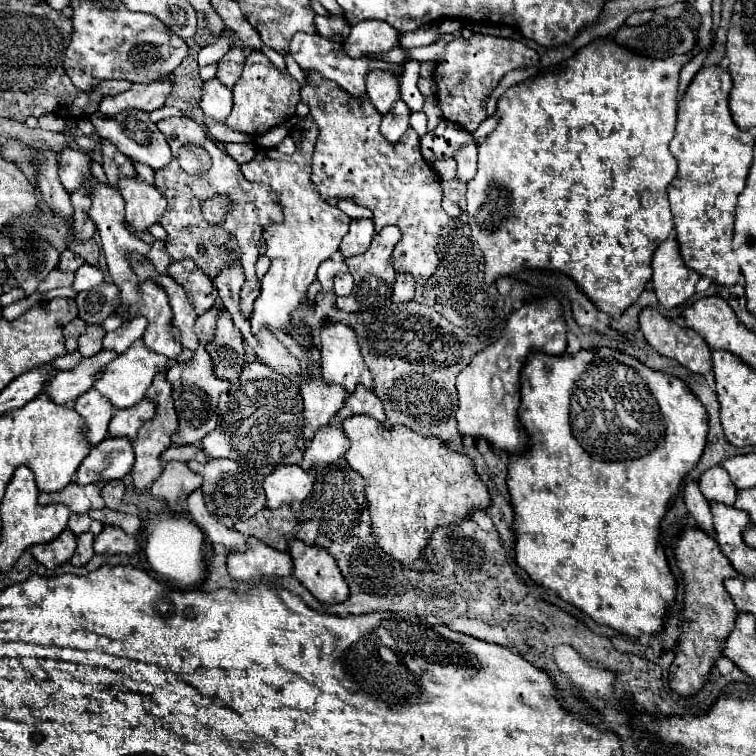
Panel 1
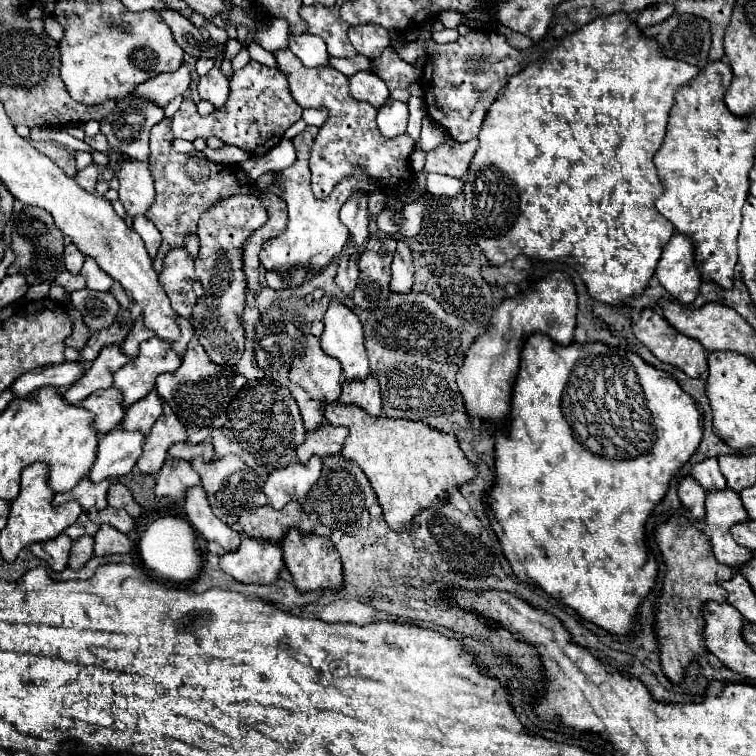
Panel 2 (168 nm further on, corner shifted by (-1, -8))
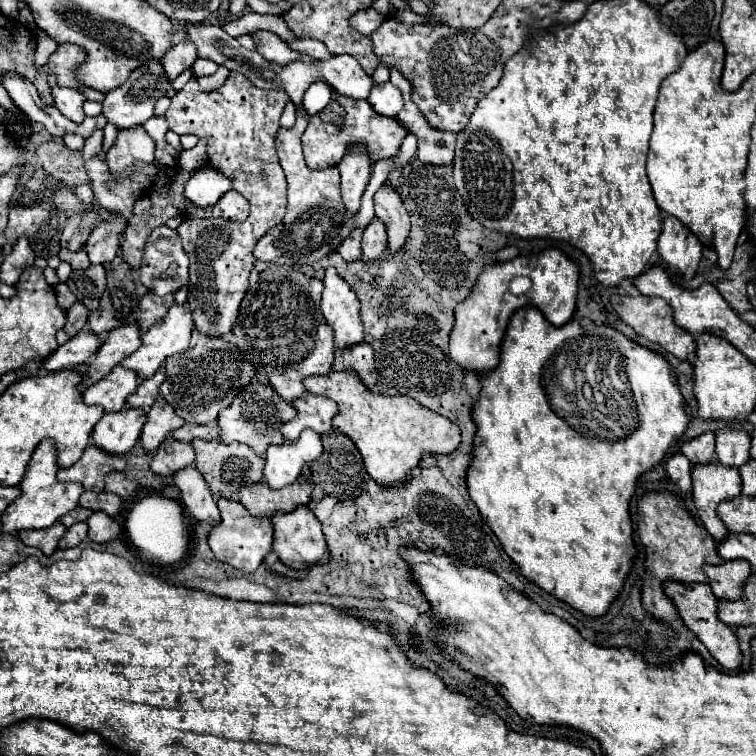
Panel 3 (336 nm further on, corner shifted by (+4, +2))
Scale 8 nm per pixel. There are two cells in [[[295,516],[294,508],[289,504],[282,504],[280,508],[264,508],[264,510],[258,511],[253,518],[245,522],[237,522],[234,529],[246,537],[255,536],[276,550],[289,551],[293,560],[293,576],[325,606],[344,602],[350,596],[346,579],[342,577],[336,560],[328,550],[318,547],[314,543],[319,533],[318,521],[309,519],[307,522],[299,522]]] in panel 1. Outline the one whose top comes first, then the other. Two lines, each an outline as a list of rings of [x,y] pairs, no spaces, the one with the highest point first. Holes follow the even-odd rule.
[[[282,504],[280,508],[258,511],[253,518],[237,522],[234,529],[246,537],[255,536],[280,551],[289,551],[289,543],[293,539],[302,540],[306,545],[315,545],[319,533],[318,521],[309,519],[299,522],[295,516],[294,508]]]
[[[293,539],[289,543],[289,553],[293,560],[293,576],[316,600],[325,606],[347,600],[349,586],[328,550]]]

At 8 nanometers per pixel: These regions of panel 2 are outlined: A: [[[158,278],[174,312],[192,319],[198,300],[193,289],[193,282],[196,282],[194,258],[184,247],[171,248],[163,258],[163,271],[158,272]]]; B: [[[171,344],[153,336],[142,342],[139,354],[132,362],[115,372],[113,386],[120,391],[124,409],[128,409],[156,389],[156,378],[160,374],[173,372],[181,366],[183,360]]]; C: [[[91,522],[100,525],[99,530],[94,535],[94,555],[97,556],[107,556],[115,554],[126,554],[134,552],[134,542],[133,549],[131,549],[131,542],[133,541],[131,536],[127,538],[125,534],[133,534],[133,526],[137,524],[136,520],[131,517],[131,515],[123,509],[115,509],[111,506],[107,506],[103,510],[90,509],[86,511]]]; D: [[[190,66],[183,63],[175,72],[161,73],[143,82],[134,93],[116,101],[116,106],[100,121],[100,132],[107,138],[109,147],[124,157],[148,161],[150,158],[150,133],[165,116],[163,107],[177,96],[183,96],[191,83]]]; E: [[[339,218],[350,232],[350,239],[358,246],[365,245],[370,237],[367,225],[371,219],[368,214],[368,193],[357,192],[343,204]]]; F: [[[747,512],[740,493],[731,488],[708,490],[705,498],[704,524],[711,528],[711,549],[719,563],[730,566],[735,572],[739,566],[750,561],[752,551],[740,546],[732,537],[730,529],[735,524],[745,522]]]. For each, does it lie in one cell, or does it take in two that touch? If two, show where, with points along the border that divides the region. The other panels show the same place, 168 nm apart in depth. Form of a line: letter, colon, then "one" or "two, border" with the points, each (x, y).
A: one
B: one
C: two, border (100, 525), (112, 525), (124, 534)
D: two, border (133, 93), (137, 96), (145, 97), (162, 107)
E: one
F: one

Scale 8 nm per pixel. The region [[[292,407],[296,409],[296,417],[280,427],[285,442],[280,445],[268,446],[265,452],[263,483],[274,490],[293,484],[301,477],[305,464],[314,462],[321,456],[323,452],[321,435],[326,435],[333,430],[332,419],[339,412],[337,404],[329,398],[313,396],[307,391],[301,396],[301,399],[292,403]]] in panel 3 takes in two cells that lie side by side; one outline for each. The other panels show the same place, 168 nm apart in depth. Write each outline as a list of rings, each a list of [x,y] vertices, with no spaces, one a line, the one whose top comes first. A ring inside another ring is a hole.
[[[307,391],[301,399],[292,403],[296,409],[296,417],[282,424],[280,432],[284,435],[284,441],[296,442],[301,432],[311,429],[318,435],[326,435],[332,429],[332,419],[338,415],[339,408],[329,398],[313,396]]]
[[[307,429],[296,442],[270,445],[265,452],[263,483],[274,490],[285,488],[301,477],[302,468],[323,452],[321,435]]]

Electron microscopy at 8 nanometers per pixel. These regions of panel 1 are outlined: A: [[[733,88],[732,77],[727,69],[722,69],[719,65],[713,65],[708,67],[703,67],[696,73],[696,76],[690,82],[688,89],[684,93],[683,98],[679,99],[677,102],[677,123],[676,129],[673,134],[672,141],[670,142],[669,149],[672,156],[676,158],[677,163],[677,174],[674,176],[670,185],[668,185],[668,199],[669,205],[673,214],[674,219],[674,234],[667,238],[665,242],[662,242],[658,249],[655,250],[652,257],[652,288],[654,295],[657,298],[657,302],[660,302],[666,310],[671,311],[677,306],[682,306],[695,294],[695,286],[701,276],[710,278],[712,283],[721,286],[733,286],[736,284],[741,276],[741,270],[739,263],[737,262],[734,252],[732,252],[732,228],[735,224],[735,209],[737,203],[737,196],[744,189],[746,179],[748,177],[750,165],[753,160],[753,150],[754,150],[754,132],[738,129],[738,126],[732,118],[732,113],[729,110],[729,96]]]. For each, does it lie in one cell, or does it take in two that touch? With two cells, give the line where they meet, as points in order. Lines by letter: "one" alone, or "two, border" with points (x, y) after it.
A: two, border (673, 234), (682, 261), (700, 277)

